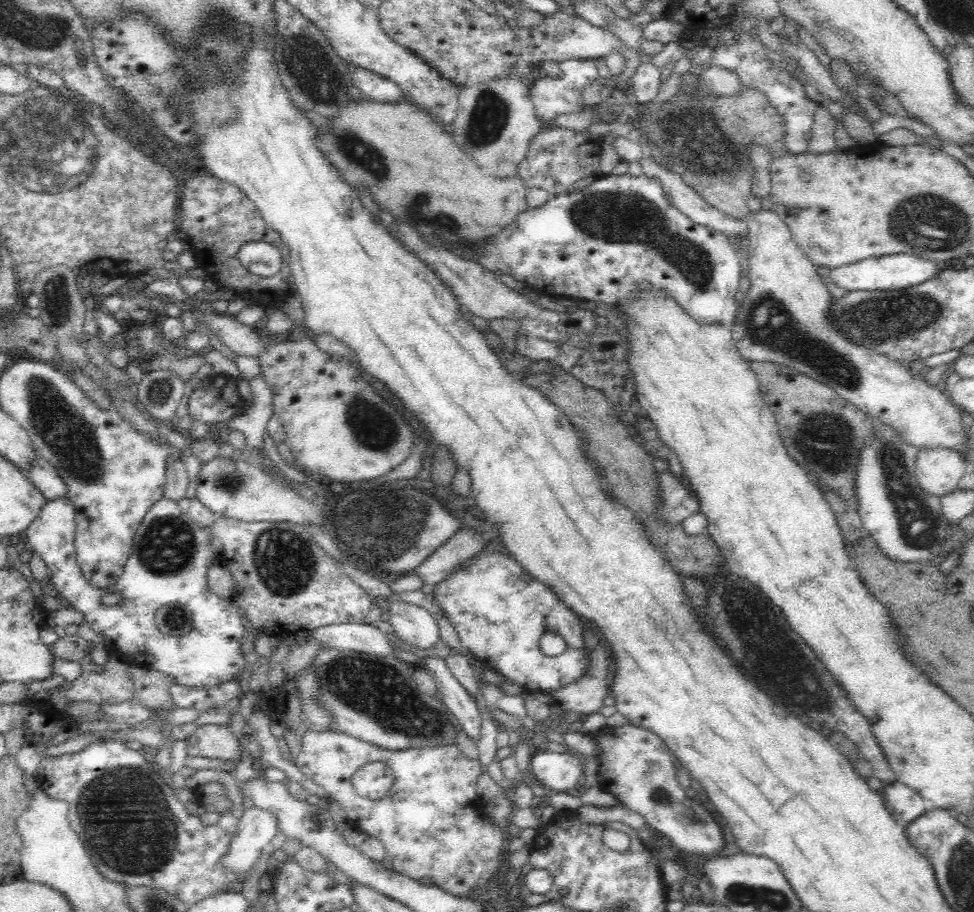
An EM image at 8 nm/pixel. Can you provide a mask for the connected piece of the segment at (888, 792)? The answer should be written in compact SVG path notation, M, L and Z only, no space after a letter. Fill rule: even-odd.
M898 780L881 788L881 793L892 812L900 814L903 824L912 822L929 809L918 792Z

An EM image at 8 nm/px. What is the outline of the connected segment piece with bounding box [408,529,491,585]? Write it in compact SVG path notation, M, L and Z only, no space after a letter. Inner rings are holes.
M461 529L454 532L444 544L441 544L428 558L424 558L408 574L416 575L422 584L442 582L458 564L468 560L491 545L473 529Z

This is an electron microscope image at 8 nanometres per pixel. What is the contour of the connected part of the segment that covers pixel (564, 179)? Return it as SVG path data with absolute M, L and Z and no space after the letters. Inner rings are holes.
M550 128L550 130L541 131L530 142L530 147L526 157L518 164L517 176L527 188L542 189L550 196L558 195L573 188L573 185L586 177L600 175L600 152L601 136L590 137L588 132L574 132L566 128Z

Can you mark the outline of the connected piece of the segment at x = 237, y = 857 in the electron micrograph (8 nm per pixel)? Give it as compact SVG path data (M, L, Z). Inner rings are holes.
M252 806L244 809L230 843L229 851L221 863L235 874L253 868L260 852L279 834L276 817L265 808Z

